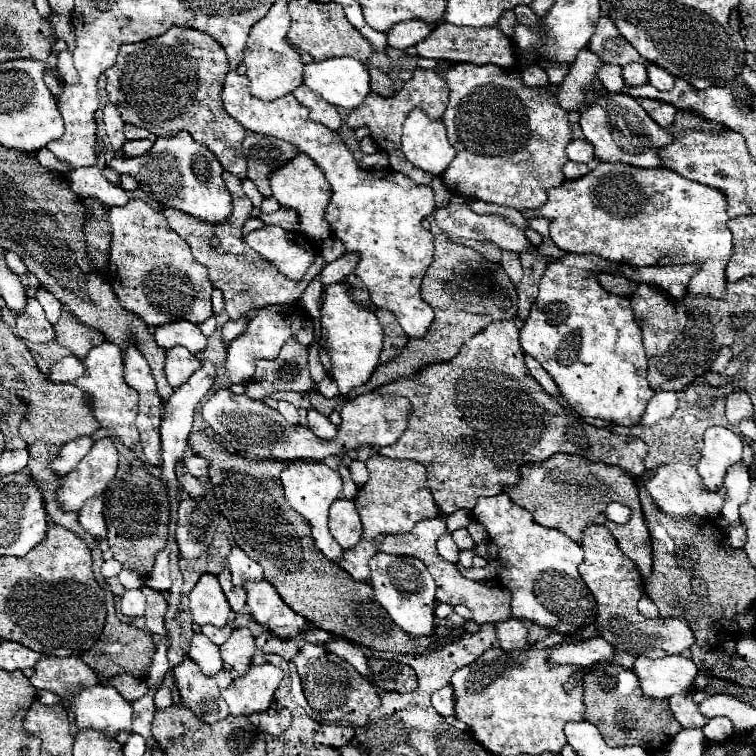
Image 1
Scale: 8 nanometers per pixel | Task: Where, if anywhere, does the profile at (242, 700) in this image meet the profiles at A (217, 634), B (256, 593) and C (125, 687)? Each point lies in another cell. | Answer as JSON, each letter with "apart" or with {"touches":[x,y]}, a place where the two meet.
{"A":"apart","B":"apart","C":"apart"}

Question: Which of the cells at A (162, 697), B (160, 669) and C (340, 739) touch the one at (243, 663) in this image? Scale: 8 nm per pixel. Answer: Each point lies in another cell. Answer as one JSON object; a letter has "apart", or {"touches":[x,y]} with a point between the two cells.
{"A":"apart","B":"apart","C":"apart"}

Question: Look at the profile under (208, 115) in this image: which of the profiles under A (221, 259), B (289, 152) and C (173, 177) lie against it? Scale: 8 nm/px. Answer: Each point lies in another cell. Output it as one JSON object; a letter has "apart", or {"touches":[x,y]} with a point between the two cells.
{"A":{"touches":[232,174]},"B":{"touches":[244,153]},"C":{"touches":[195,142]}}

